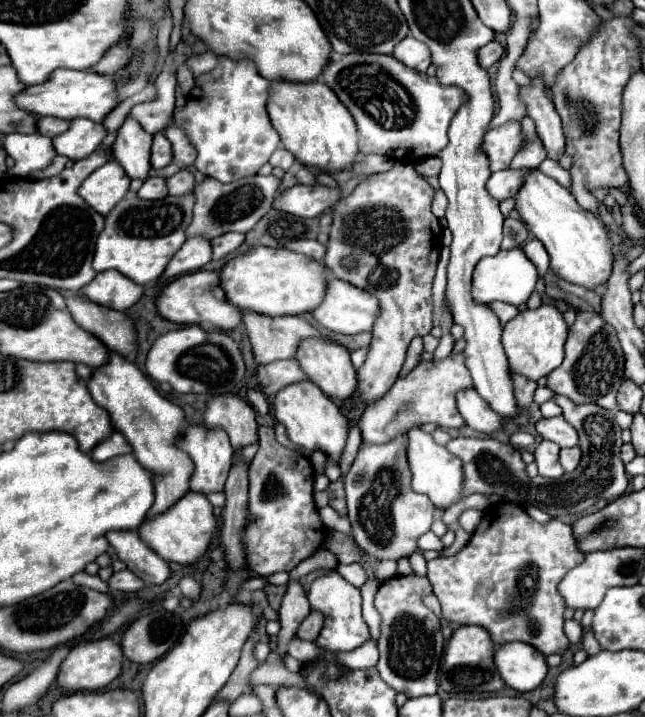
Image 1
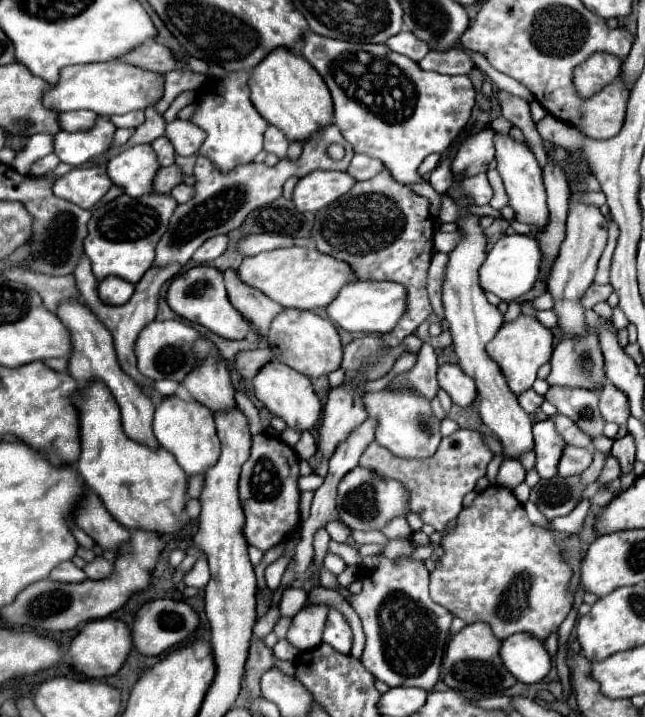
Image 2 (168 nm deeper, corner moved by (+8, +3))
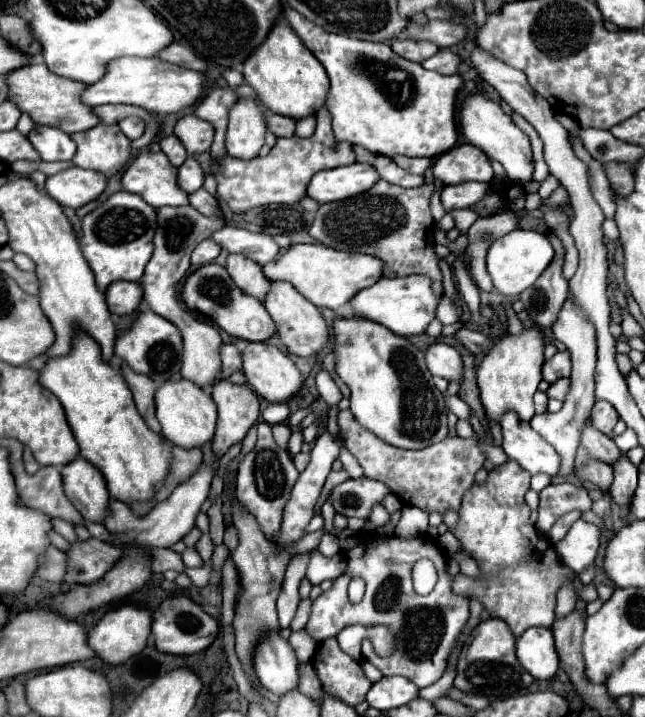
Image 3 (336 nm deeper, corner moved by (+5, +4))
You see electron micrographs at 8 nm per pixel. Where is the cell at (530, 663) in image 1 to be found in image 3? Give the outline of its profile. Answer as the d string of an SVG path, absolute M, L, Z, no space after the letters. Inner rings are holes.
M529 628L517 638L517 660L535 680L549 680L559 668L559 658L549 628Z

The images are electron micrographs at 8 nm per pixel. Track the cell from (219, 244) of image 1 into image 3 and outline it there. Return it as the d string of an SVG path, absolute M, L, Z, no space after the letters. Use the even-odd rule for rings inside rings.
M203 240L195 250L193 250L193 256L191 256L191 262L195 266L203 266L203 264L209 264L213 262L221 252L221 246L213 244L213 240Z

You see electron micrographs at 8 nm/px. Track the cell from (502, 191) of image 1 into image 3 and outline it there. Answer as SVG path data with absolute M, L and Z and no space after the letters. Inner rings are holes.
M465 182L457 186L445 186L441 192L441 202L445 210L471 208L483 200L485 192L489 192L489 184L485 182Z

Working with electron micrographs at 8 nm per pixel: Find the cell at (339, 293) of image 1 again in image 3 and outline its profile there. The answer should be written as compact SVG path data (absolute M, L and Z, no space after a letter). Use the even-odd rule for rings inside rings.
M409 276L409 278L381 278L373 286L359 290L351 298L351 314L355 318L373 320L399 336L423 334L427 324L435 318L435 308L439 298L431 290L431 280L427 276Z

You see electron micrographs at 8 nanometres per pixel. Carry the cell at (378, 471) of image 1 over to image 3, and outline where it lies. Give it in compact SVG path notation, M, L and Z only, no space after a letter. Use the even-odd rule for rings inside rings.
M361 476L357 480L345 480L343 484L335 486L329 498L339 514L367 520L373 506L383 504L389 492L389 486L367 476Z

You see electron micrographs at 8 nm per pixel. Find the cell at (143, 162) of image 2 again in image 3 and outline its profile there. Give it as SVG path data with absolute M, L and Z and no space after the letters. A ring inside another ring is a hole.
M139 152L125 168L121 184L127 192L141 194L153 208L189 204L187 194L177 186L177 168L163 152Z

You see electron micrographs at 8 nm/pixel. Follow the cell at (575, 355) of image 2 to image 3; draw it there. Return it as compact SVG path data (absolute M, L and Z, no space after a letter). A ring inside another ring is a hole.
M557 352L551 360L545 360L543 364L543 380L547 380L549 384L553 384L559 378L569 376L571 372L571 364L569 364L569 352Z

